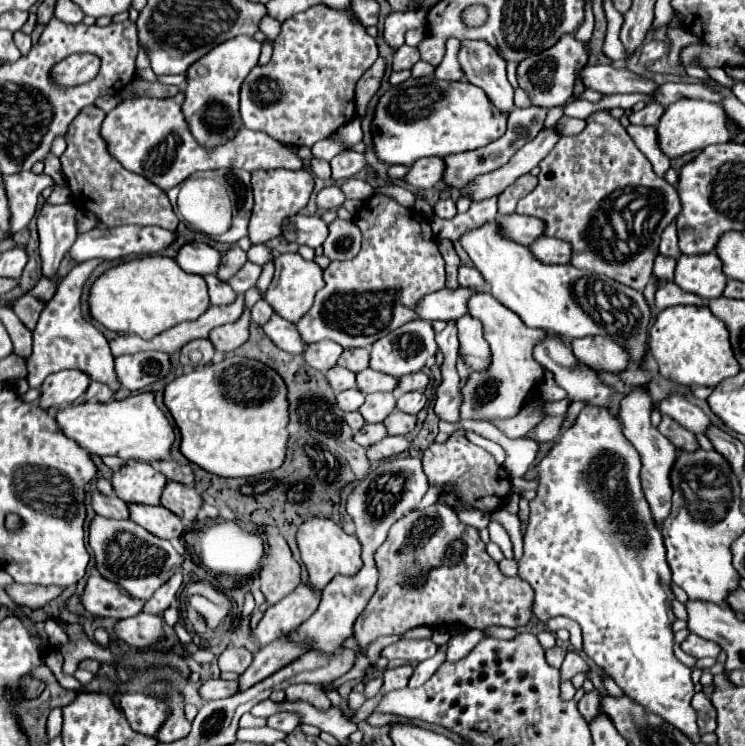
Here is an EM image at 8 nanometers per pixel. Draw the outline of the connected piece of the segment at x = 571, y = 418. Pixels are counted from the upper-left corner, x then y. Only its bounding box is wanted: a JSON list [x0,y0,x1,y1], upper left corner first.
[562,401,587,431]

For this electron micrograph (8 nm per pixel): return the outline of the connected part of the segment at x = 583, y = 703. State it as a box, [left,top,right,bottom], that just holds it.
[578,689,600,721]

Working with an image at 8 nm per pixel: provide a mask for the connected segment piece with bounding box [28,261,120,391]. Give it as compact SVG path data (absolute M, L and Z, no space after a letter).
M84 261L84 263L76 265L60 281L56 295L44 307L44 311L38 319L36 331L34 331L34 351L28 359L28 383L30 383L30 387L40 389L40 385L44 383L44 379L50 373L56 373L62 369L80 369L80 371L88 373L92 377L92 381L108 383L114 391L120 387L116 373L114 373L114 357L110 353L108 339L104 337L102 331L98 331L92 323L88 323L80 311L80 297L82 297L84 283L98 263L100 261Z

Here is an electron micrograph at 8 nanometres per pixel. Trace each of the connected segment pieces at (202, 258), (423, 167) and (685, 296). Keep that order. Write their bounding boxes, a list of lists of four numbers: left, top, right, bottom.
[[176,241,220,275],[404,157,444,189],[656,283,708,311]]

